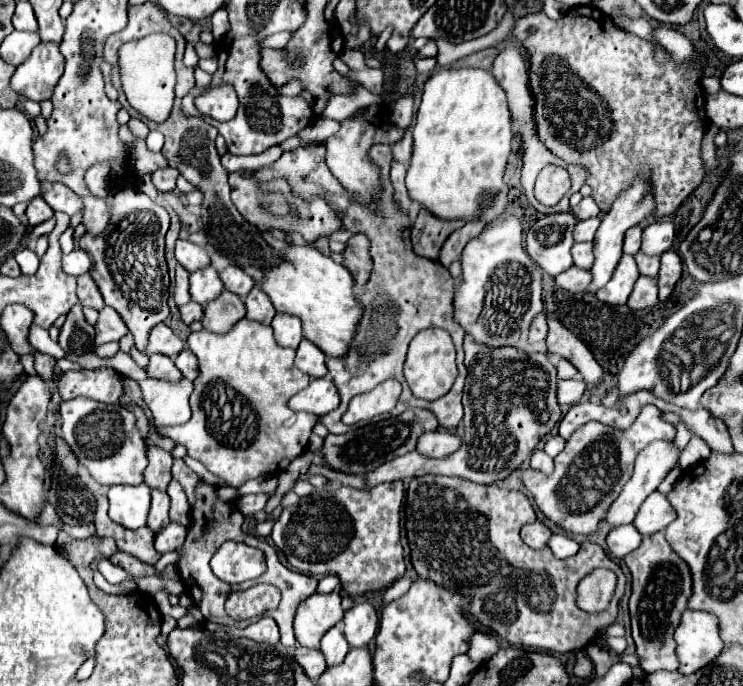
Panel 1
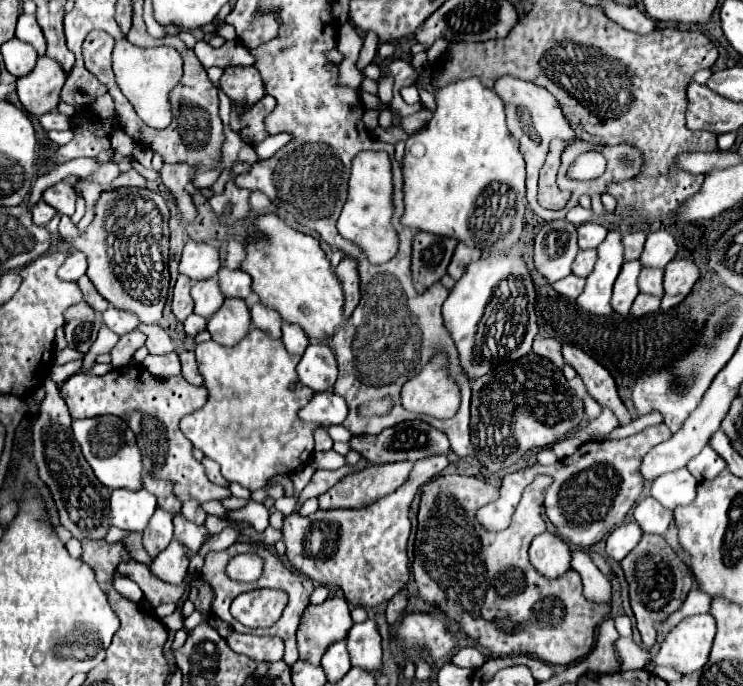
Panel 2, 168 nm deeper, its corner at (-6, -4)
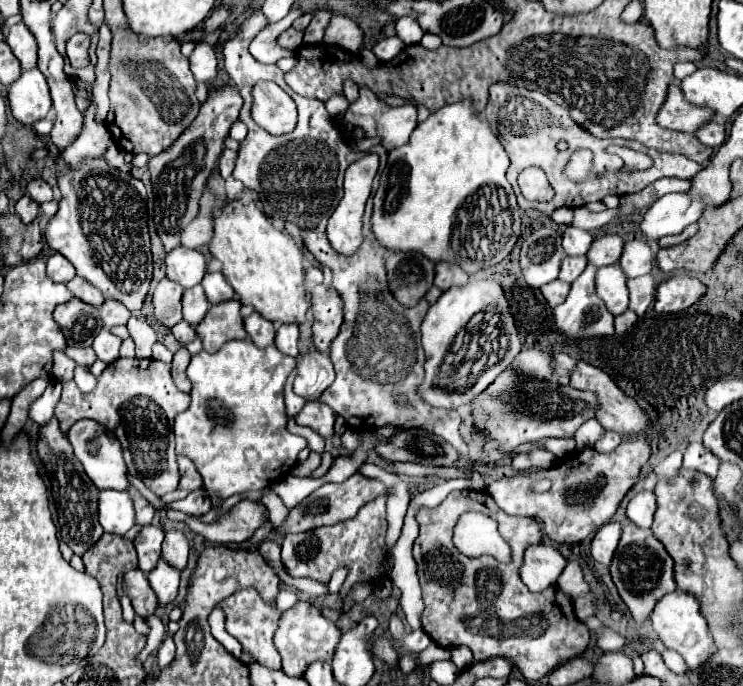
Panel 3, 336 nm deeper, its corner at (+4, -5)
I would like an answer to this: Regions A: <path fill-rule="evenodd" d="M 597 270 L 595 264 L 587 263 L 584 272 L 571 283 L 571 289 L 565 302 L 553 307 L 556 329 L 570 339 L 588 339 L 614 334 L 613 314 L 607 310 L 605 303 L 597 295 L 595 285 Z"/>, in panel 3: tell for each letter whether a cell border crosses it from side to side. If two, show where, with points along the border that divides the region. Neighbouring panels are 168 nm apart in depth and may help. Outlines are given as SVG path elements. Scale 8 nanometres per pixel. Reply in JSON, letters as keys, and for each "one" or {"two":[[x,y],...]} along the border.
{"A":"one"}

